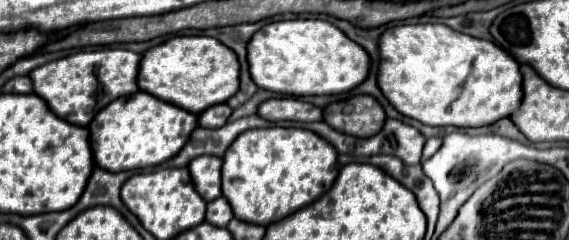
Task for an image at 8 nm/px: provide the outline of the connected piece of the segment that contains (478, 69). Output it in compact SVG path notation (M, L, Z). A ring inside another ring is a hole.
M440 23L398 25L382 33L378 53L378 87L398 113L420 123L482 127L520 107L520 65L492 41L458 33Z

